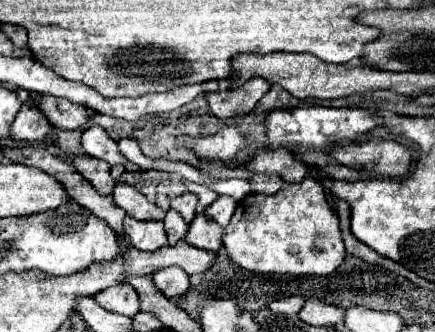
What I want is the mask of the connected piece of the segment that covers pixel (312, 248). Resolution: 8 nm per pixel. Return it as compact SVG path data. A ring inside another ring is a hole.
M310 174L306 182L288 184L272 196L248 194L242 198L222 242L228 258L252 272L332 274L346 258L338 216L328 206L324 188Z

